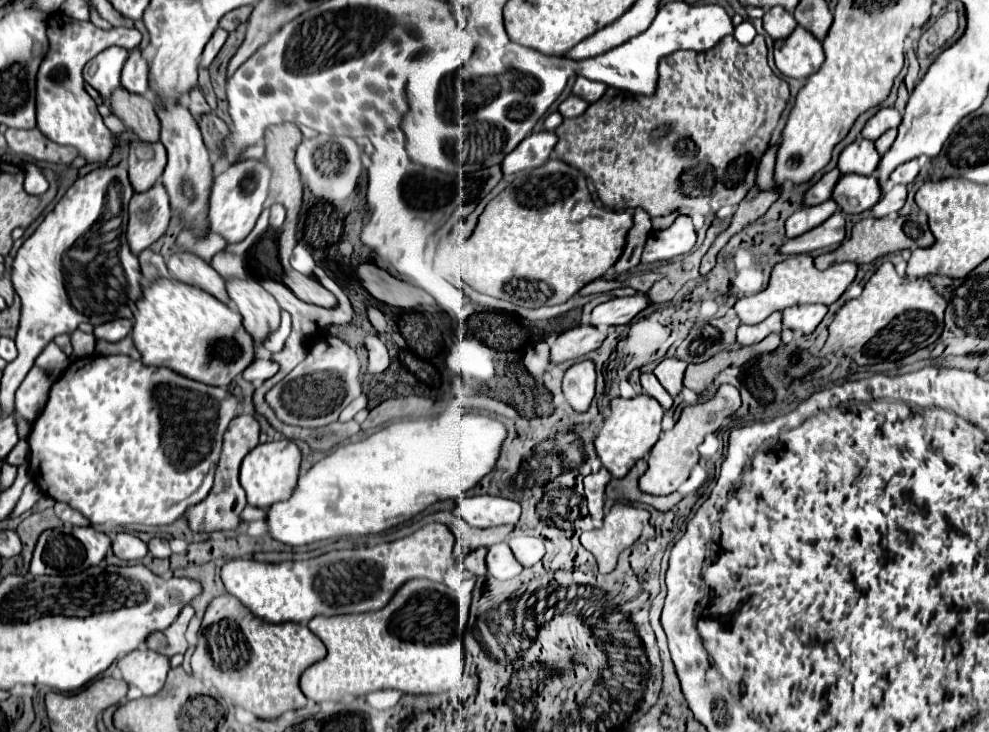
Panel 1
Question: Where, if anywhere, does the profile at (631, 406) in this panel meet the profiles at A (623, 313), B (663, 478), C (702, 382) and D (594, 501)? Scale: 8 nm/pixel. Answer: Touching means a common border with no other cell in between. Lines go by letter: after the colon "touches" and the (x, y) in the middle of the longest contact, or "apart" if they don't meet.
A: apart
B: touches (653, 445)
C: apart
D: touches (607, 470)

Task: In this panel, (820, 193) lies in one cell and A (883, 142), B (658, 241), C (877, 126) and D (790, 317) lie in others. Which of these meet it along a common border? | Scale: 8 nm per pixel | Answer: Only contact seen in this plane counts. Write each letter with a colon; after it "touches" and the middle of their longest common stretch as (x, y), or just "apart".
A: apart
B: apart
C: apart
D: apart

